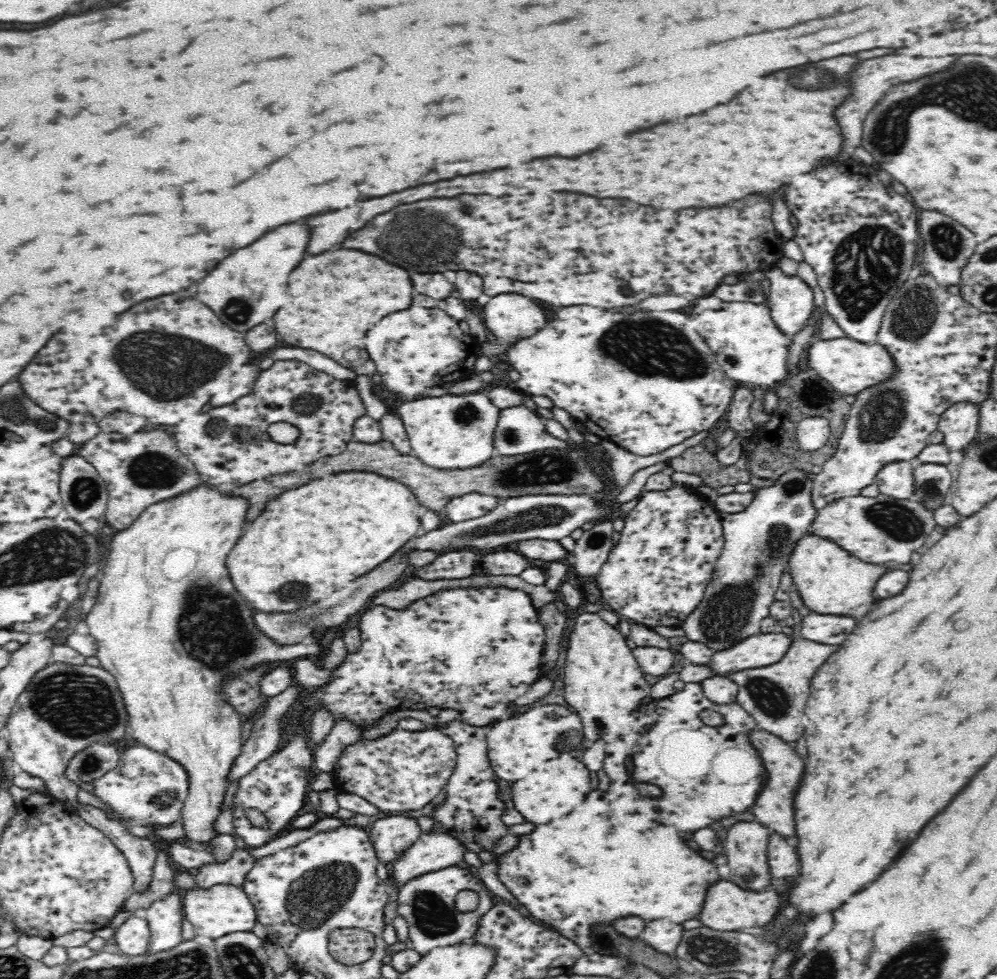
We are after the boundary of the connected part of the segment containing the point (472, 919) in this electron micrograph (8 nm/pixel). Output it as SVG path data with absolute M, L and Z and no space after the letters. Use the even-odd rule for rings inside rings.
M452 866L436 872L426 872L410 878L402 884L398 892L397 913L408 921L408 932L411 947L425 955L436 947L453 945L459 941L471 940L478 932L483 917L491 912L494 906L488 888L474 876L472 869ZM462 890L478 892L480 904L473 912L461 913L455 906L456 894Z

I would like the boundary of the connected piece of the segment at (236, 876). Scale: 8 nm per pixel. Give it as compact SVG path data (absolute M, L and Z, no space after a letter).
M234 850L230 860L222 864L209 864L205 868L198 869L196 874L196 887L200 891L208 891L216 884L232 884L243 888L244 876L252 870L254 856L250 850Z

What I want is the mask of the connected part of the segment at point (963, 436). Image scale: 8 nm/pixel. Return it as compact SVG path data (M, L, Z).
M958 403L943 412L938 426L950 452L963 452L974 443L979 434L979 409L973 404Z

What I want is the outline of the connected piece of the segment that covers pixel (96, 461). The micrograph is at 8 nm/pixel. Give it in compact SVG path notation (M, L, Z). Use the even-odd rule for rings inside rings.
M142 430L130 438L124 438L118 432L101 431L77 446L75 454L91 464L104 479L109 493L104 518L118 531L128 528L152 504L186 495L202 483L196 467L182 454L166 430Z

